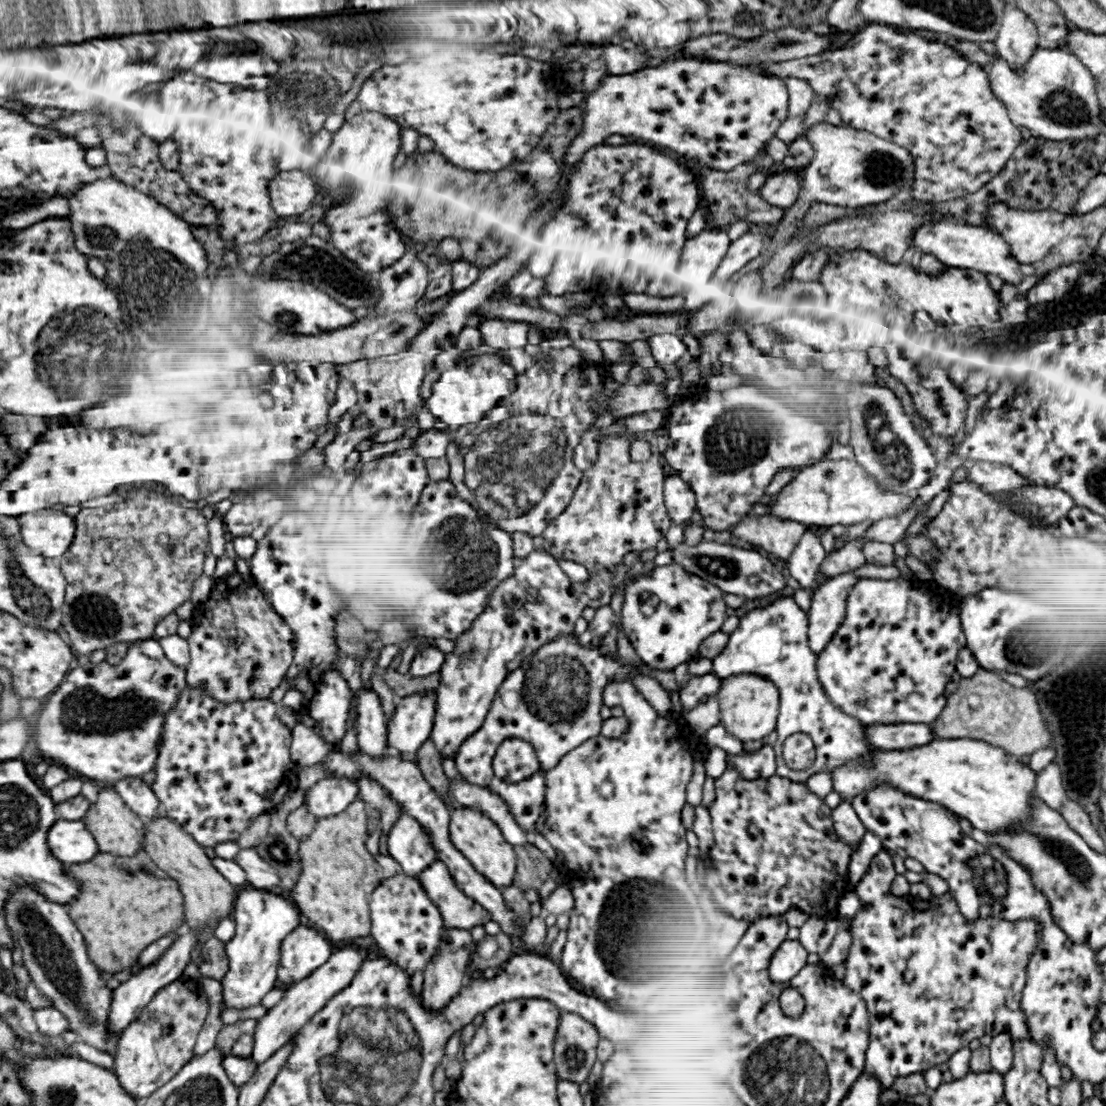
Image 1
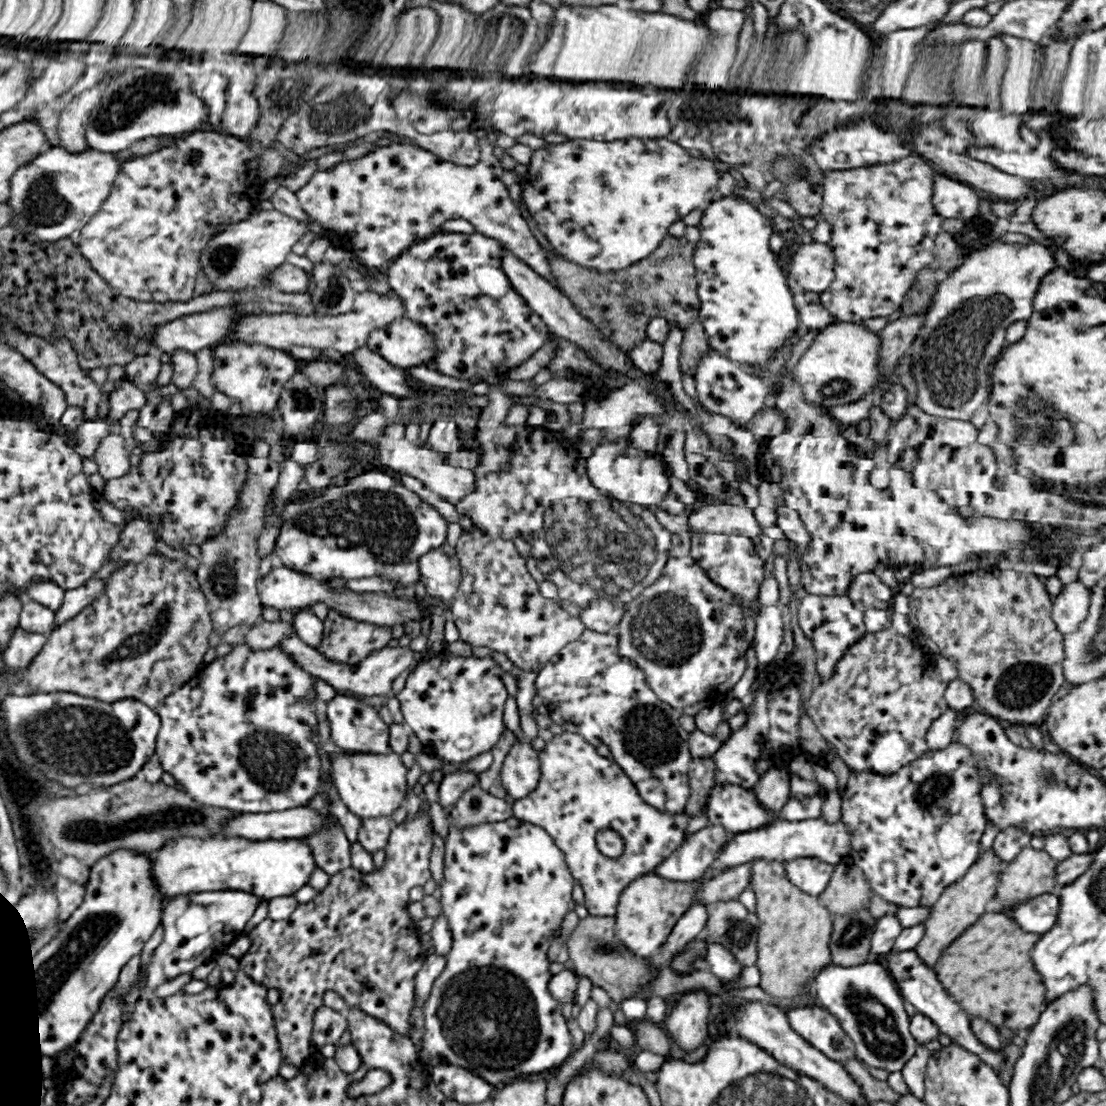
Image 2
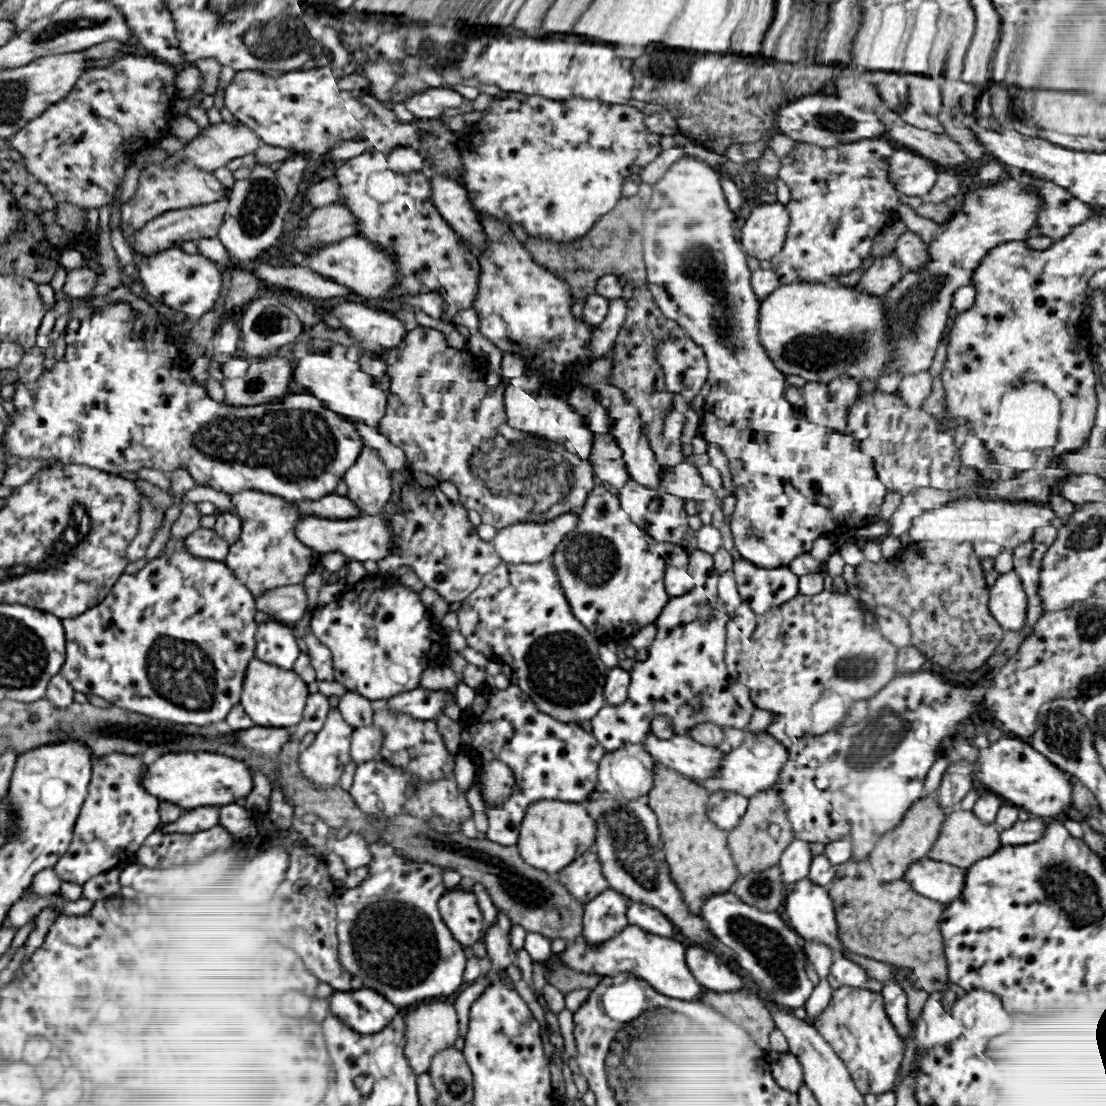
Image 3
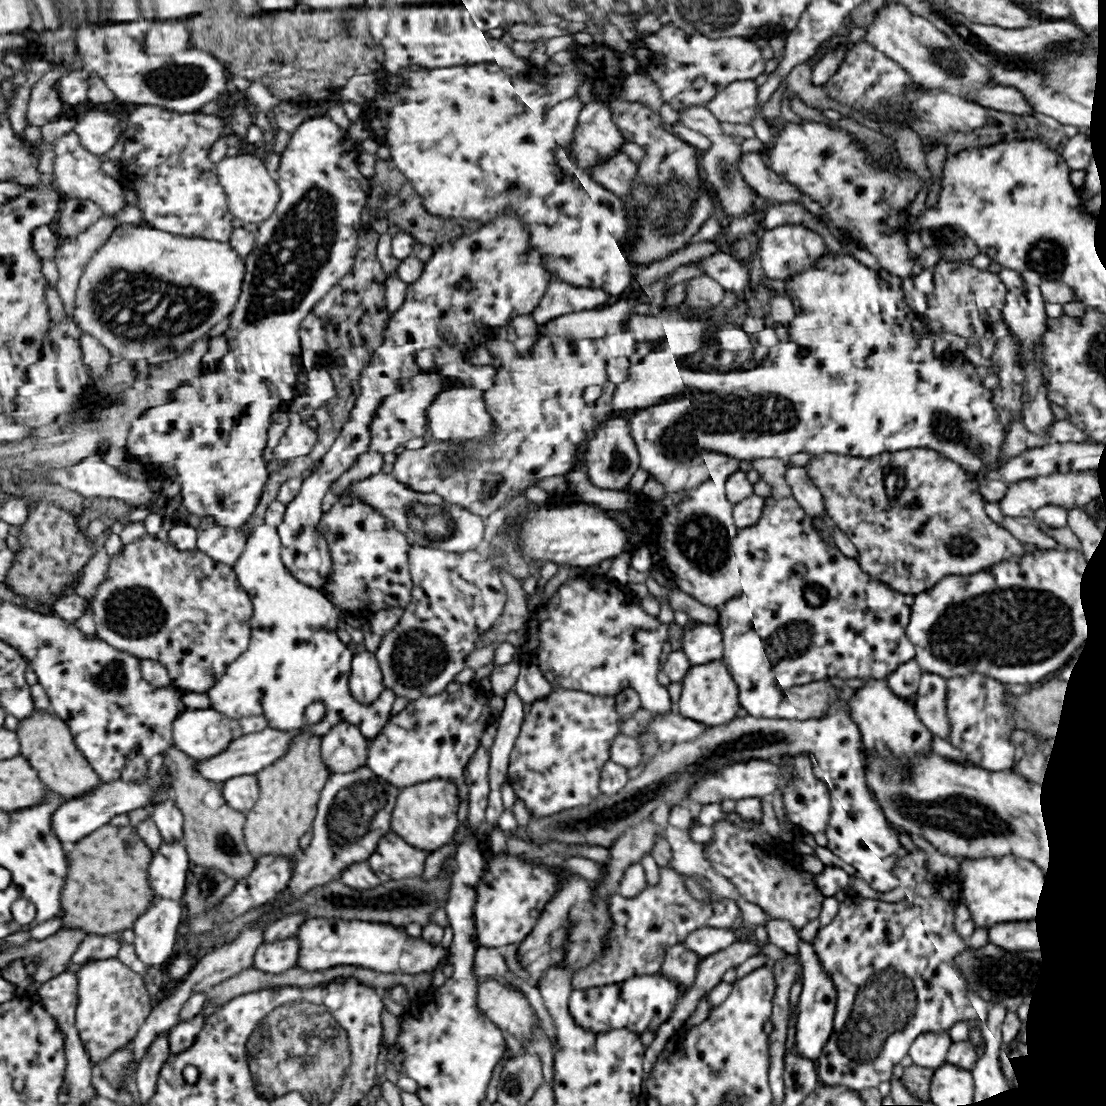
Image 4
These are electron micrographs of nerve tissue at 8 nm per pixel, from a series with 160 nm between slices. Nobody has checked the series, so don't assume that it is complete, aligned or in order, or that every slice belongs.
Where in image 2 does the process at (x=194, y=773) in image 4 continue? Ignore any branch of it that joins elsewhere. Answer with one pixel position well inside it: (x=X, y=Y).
(x=846, y=891)

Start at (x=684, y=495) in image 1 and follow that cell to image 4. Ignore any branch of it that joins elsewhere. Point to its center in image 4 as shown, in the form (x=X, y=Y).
(x=610, y=459)

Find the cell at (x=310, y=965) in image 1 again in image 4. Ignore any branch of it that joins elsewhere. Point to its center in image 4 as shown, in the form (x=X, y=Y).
(x=274, y=957)

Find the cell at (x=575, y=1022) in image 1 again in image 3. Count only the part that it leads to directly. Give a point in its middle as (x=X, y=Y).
(x=452, y=1077)

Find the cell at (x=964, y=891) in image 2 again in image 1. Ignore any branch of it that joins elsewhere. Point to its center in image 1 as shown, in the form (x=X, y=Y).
(x=210, y=896)

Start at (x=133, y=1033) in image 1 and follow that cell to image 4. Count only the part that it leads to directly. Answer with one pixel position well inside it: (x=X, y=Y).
(x=114, y=1004)

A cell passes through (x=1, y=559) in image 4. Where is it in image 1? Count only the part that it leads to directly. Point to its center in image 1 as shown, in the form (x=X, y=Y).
(x=49, y=532)

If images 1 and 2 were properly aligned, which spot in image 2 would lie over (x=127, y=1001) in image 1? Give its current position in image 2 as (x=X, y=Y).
(x=1006, y=1070)

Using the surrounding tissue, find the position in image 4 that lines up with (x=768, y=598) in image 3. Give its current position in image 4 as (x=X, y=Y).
(x=231, y=555)

